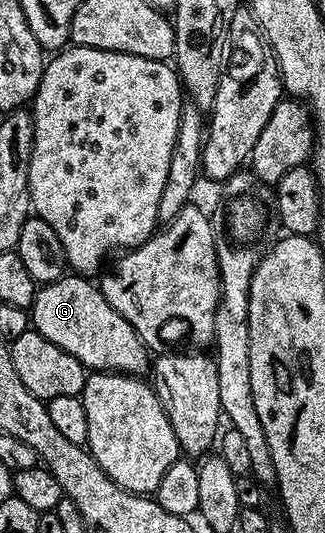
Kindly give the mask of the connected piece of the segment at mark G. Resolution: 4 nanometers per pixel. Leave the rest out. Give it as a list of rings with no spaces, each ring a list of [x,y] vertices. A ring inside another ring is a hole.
[[[64,275],[56,281],[43,283],[35,290],[35,298],[29,310],[29,321],[36,333],[45,335],[49,343],[57,343],[61,351],[69,351],[73,359],[80,361],[88,371],[110,371],[143,375],[152,368],[153,357],[137,331],[105,299],[102,288],[94,280],[83,275]]]

